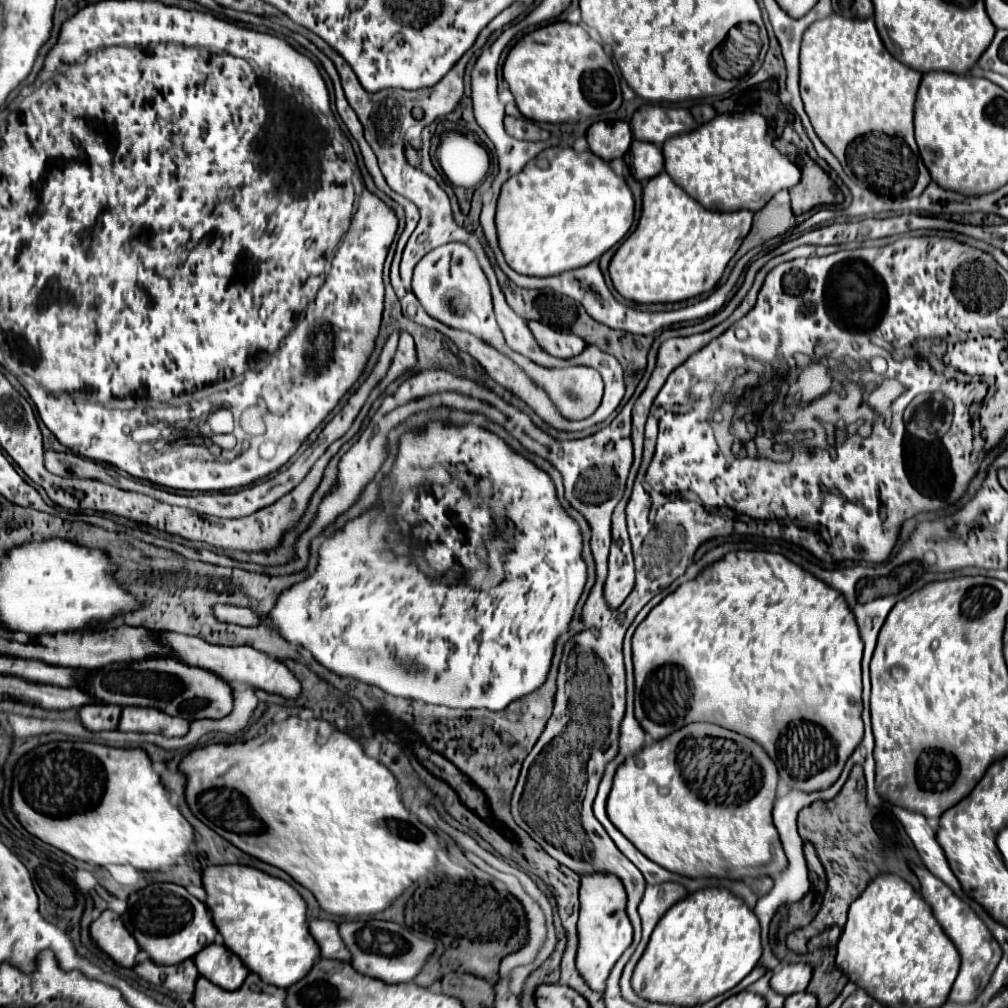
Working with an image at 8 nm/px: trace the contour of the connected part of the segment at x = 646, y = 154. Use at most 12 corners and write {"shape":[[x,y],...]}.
{"shape":[[632,142],[634,178],[664,170],[664,154],[650,142]]}

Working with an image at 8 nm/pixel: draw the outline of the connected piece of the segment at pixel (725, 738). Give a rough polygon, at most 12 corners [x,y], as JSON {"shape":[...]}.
{"shape":[[692,722],[626,758],[610,822],[682,876],[772,876],[778,772]]}

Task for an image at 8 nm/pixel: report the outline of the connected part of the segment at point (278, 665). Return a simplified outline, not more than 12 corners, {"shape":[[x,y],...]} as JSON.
{"shape":[[164,632],[178,660],[228,684],[298,698],[298,678],[252,646]]}

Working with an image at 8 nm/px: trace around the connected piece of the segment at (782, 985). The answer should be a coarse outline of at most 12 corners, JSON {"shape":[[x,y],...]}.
{"shape":[[784,964],[770,986],[782,996],[806,990],[812,968]]}

